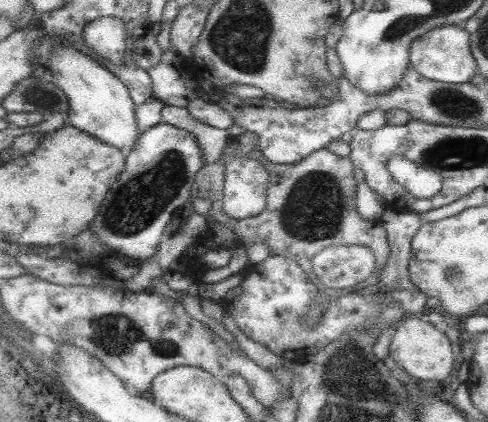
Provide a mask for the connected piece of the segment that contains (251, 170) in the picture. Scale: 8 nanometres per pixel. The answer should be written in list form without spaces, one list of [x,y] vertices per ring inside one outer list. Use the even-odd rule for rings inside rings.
[[[222,150],[224,182],[220,210],[230,220],[256,216],[265,205],[268,173],[256,160]]]

